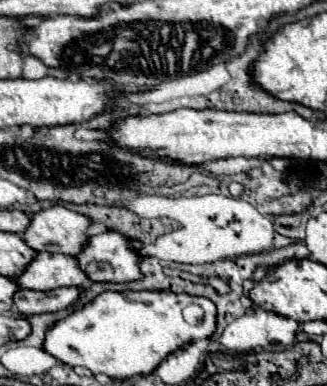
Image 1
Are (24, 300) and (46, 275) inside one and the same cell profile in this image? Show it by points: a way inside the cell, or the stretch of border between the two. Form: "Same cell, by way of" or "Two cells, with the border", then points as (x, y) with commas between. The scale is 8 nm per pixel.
Two cells, with the border (20, 288), (28, 290), (37, 290), (38, 292), (47, 292), (48, 290), (55, 290), (56, 288), (63, 287), (81, 288)

